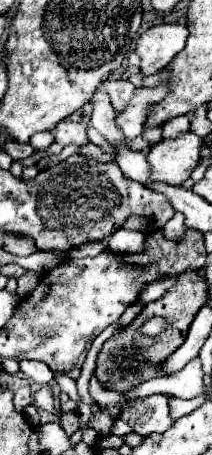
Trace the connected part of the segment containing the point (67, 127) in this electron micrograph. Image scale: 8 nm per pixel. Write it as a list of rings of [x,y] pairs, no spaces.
[[[60,121],[56,129],[52,129],[52,135],[58,143],[62,145],[70,145],[70,143],[76,143],[76,145],[84,145],[88,143],[88,137],[86,137],[86,125],[84,123],[72,123],[72,121]]]

